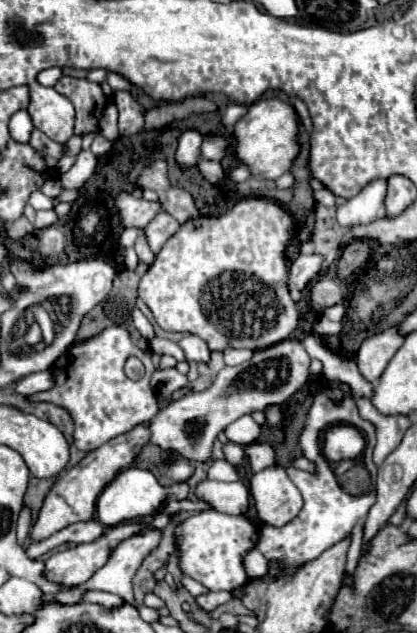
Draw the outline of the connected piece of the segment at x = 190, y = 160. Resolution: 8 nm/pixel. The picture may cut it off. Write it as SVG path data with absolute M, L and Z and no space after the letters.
M187 129L183 131L183 135L179 137L179 147L175 153L177 163L185 169L197 163L199 157L199 149L201 149L201 133L197 129Z

